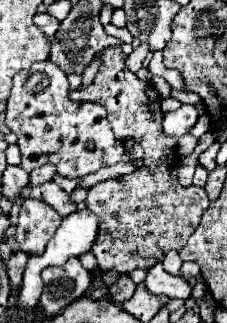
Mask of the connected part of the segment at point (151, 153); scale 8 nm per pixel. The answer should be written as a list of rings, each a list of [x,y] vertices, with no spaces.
[[[120,46],[104,48],[94,56],[94,60],[98,58],[100,68],[90,86],[80,88],[82,75],[67,75],[69,97],[75,101],[104,104],[108,108],[116,136],[120,140],[134,140],[144,148],[144,166],[128,176],[98,182],[90,188],[86,198],[86,206],[92,208],[96,216],[100,216],[100,232],[92,248],[100,270],[116,270],[126,274],[136,268],[152,268],[154,264],[162,262],[170,250],[182,250],[190,234],[198,228],[210,200],[204,188],[184,188],[178,182],[178,142],[176,138],[162,132],[160,94],[154,90],[154,86],[150,82],[138,80],[138,76],[126,68],[126,56]]]

